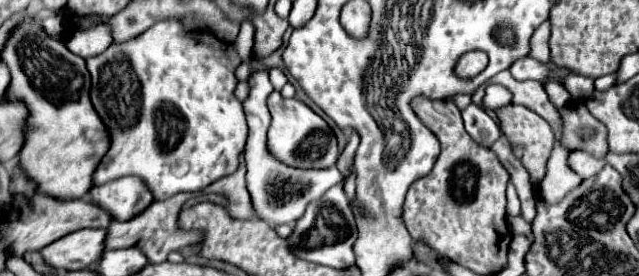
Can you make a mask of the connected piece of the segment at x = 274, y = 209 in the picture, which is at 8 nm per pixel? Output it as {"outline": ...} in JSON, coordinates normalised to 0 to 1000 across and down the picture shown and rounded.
{"outline":[[[401,261],[391,283],[391,348],[382,370],[382,413],[388,442],[388,500],[382,529],[385,580],[385,688],[394,725],[394,761],[401,790],[413,797],[419,819],[432,826],[438,812],[457,812],[473,790],[479,746],[498,725],[516,674],[532,659],[535,630],[526,601],[510,616],[466,616],[457,601],[423,601],[426,558],[418,536],[418,478],[423,457],[423,406],[416,391],[416,355],[426,333],[419,261]]]}

